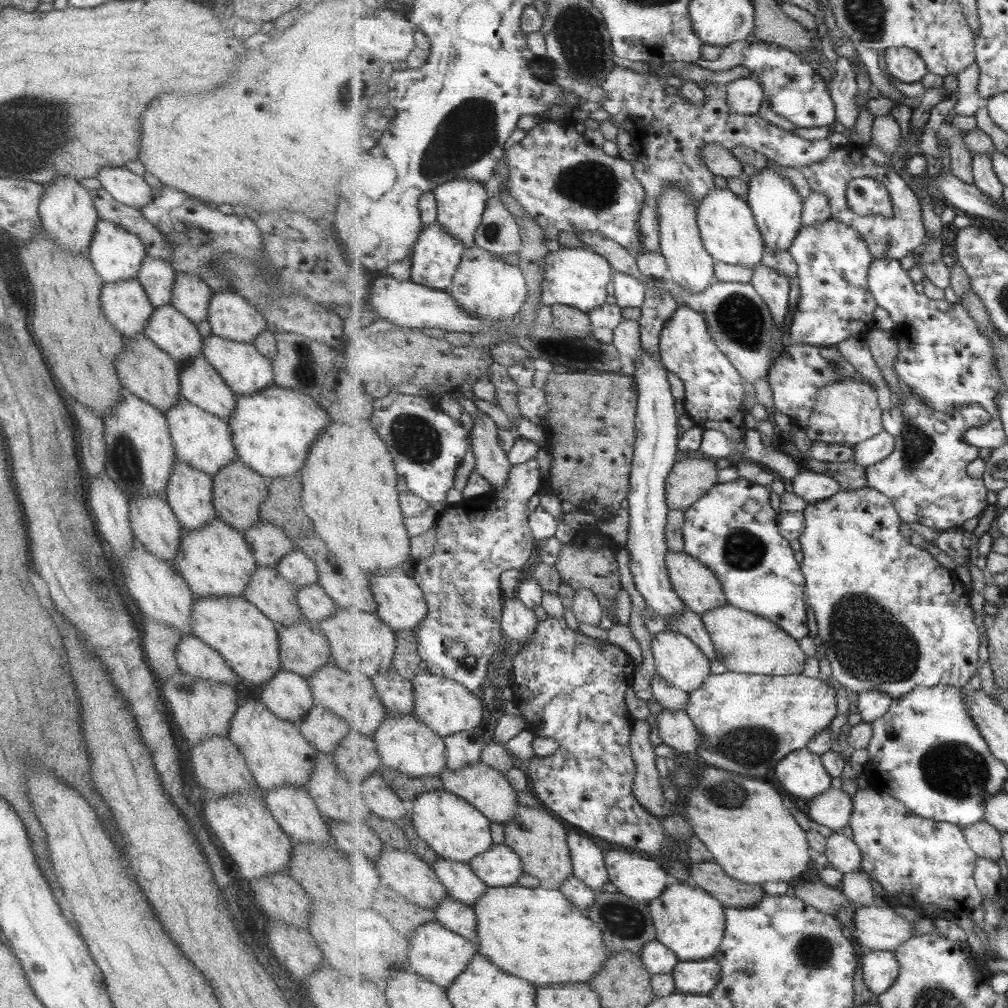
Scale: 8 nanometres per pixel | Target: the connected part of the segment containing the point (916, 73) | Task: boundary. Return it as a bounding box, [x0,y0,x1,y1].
[881,47,928,84]

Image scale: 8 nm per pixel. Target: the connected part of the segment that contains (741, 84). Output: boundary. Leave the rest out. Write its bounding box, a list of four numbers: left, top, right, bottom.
[726,77,766,116]

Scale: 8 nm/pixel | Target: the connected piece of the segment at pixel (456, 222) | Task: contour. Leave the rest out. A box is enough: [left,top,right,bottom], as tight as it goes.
[433,179,490,248]

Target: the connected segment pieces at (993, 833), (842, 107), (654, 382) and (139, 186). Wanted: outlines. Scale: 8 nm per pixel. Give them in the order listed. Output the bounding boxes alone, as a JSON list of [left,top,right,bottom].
[[963,820,1004,860],[828,56,860,132],[627,347,686,621],[96,167,153,209]]

